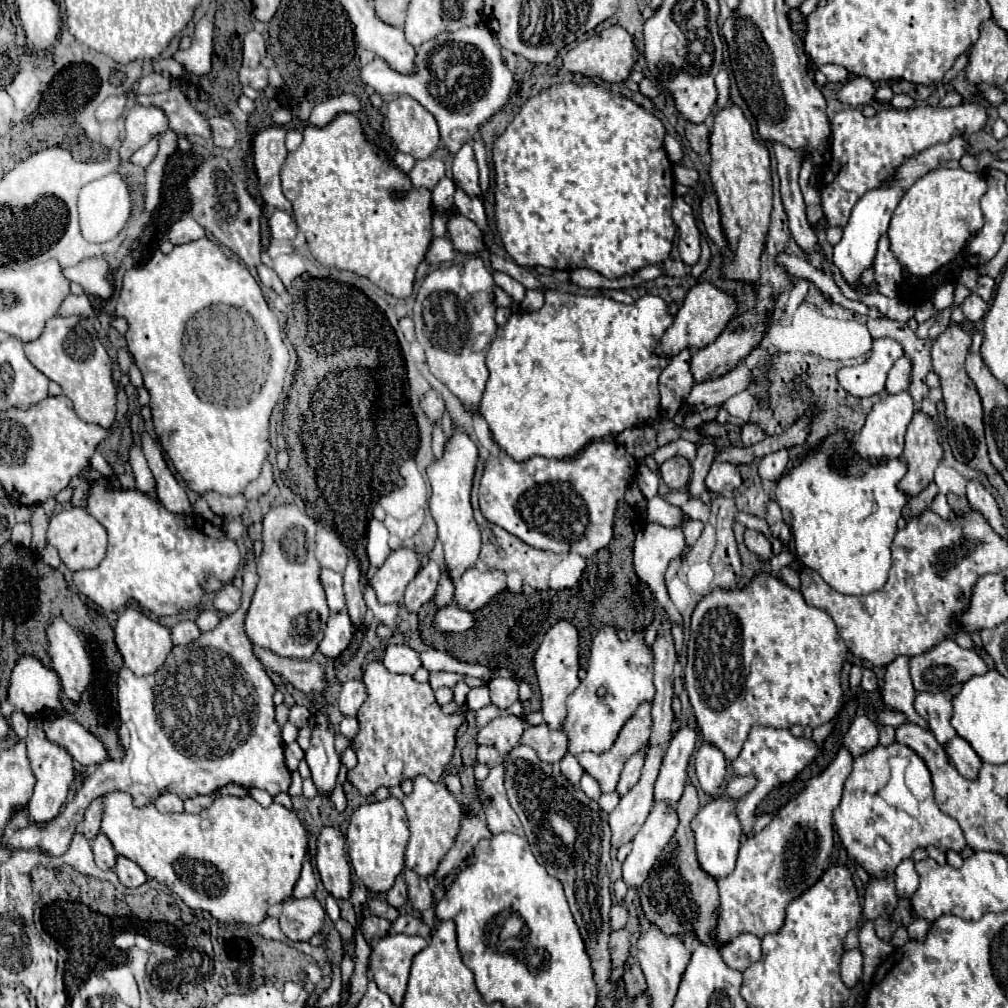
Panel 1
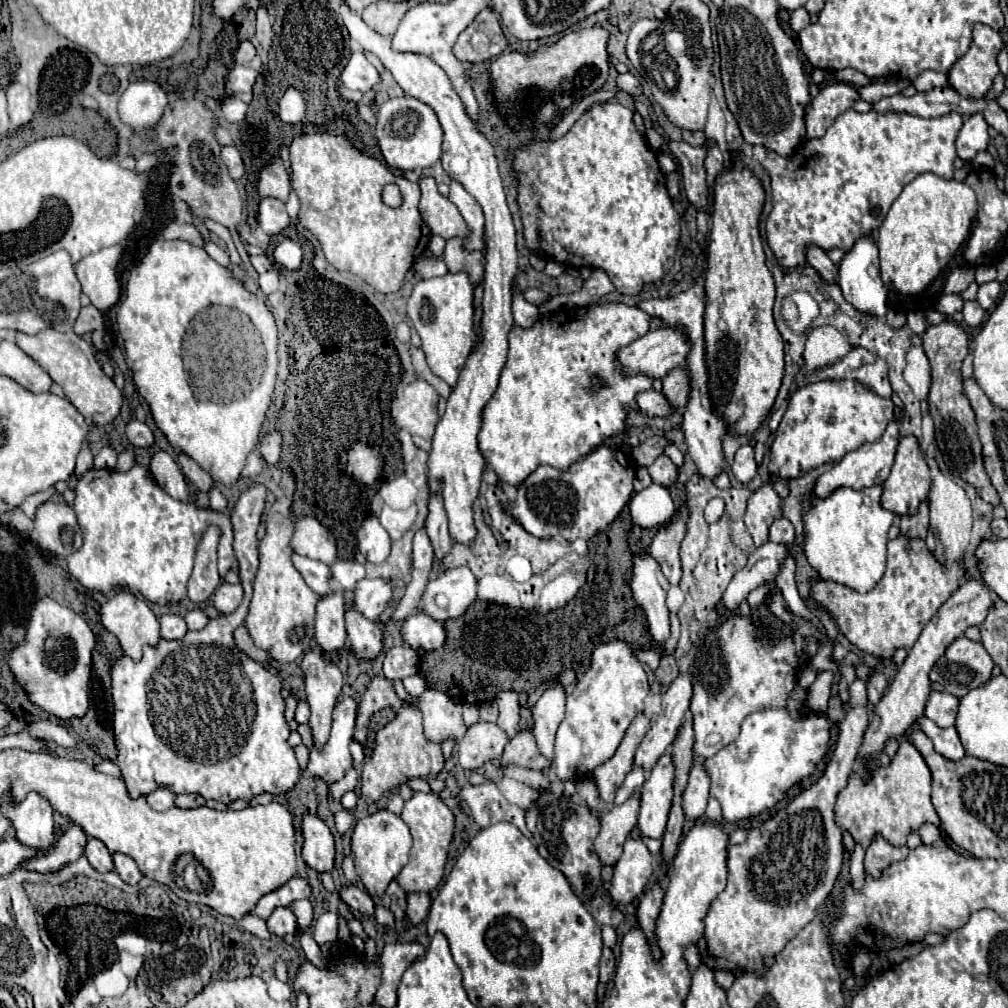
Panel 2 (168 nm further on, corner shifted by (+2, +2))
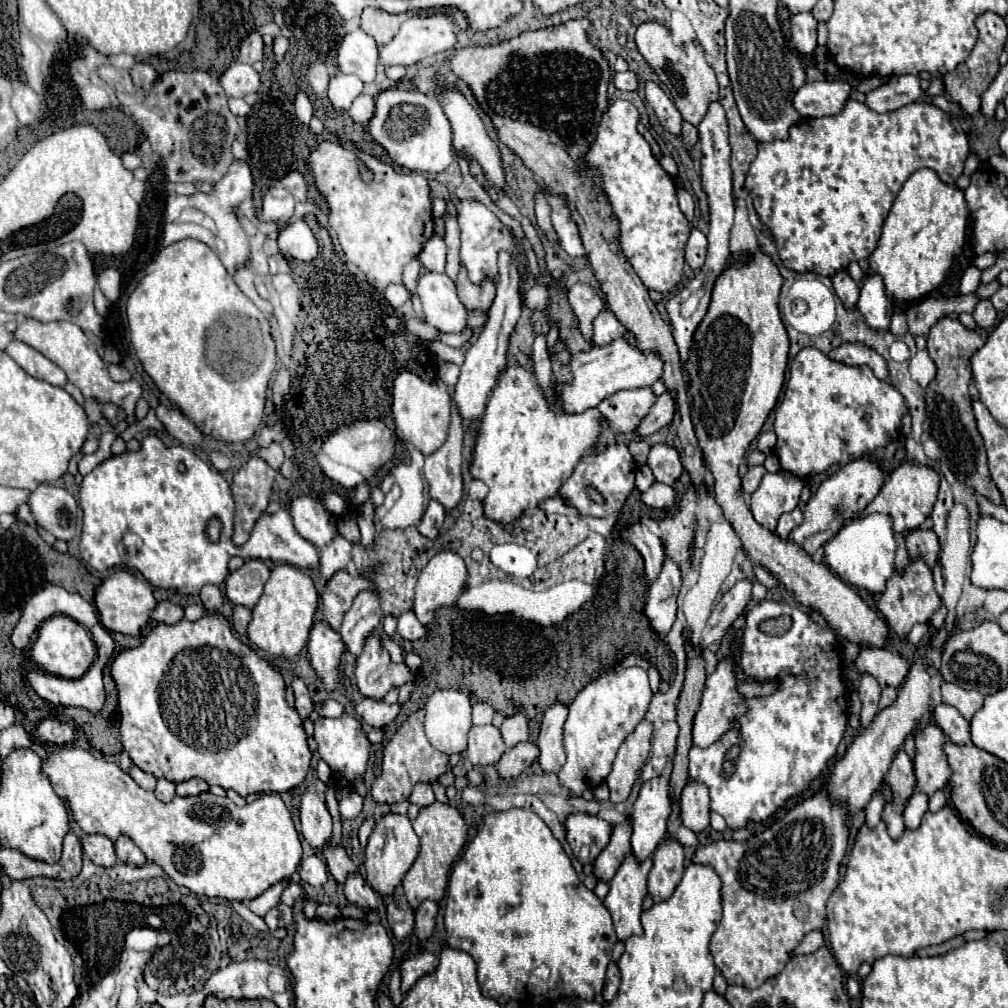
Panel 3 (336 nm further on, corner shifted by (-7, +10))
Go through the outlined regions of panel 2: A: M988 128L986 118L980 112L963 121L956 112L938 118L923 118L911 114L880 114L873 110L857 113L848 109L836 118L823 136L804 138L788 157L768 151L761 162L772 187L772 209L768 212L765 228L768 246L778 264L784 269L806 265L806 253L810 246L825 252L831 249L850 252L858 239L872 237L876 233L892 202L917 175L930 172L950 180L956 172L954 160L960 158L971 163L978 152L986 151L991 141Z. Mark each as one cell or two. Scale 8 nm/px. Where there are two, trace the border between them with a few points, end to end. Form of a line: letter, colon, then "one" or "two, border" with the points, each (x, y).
A: two, border (963, 121), (954, 141), (957, 157)

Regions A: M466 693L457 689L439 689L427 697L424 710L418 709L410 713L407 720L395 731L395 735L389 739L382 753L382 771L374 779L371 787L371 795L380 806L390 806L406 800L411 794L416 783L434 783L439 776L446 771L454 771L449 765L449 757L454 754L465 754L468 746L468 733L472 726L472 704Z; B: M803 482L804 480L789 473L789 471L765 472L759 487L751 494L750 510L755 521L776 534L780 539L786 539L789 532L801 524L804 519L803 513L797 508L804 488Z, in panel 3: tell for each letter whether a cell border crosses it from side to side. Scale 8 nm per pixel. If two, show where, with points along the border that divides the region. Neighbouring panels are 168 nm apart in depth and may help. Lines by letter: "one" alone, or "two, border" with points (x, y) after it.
A: two, border (424, 710), (423, 732), (426, 738), (436, 748), (448, 755)
B: two, border (796, 508), (788, 510), (777, 520), (776, 533)

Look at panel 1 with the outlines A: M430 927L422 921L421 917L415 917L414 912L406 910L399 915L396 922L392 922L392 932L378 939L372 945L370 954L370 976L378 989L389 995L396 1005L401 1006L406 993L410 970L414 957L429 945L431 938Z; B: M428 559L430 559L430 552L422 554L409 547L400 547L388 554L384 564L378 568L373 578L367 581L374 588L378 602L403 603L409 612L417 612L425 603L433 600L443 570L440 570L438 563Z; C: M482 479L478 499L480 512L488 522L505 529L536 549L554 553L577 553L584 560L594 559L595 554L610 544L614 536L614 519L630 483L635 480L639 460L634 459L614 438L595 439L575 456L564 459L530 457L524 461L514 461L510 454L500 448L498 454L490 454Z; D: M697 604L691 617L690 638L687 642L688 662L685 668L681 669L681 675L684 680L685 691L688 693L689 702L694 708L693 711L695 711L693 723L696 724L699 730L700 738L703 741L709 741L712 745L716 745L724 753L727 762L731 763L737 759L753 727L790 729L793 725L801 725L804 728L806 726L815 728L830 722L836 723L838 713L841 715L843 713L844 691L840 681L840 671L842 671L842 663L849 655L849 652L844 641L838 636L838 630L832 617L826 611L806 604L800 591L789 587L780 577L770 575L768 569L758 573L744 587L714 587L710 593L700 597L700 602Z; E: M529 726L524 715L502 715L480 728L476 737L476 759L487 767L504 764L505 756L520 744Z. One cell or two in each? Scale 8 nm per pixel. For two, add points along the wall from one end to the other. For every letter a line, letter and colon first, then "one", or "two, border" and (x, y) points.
A: two, border (392, 932), (397, 931), (418, 935), (428, 940)
B: two, border (428, 561), (405, 588), (402, 602)
C: one
D: one
E: two, border (477, 744), (489, 744), (504, 756)

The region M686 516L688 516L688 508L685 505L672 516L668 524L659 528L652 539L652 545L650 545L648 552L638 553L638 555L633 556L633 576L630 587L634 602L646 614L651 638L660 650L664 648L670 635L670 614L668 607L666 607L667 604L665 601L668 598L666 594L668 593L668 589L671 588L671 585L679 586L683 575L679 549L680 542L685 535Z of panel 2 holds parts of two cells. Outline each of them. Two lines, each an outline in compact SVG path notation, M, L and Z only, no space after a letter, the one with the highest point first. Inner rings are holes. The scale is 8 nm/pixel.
M685 505L672 516L668 524L659 528L648 551L660 565L660 570L668 583L676 587L679 586L683 575L679 549L685 535L686 516L688 516L688 508Z
M650 552L633 556L630 587L634 602L646 614L651 638L660 650L664 648L670 635L670 614L665 602L670 586Z

